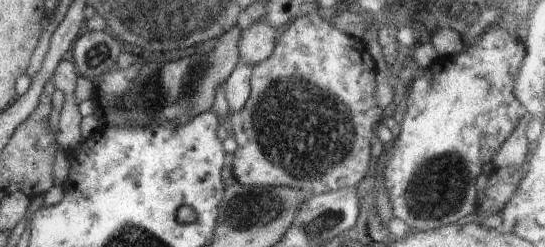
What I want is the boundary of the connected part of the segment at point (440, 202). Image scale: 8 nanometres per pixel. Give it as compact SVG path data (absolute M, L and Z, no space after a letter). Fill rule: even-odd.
M496 23L489 27L480 38L476 40L467 41L466 48L462 53L455 54L454 56L439 56L433 64L423 70L423 75L418 79L413 80L413 87L409 92L407 101L407 111L405 112L403 122L401 124L401 131L393 143L392 154L387 156L385 169L383 171L383 188L386 189L386 194L391 204L393 217L399 219L401 222L406 223L412 230L429 231L437 229L449 224L460 223L464 220L476 218L478 192L475 181L482 173L483 163L492 162L495 153L499 151L499 147L507 141L512 135L513 131L517 129L517 125L527 117L529 109L524 108L515 95L513 95L513 85L515 85L513 75L517 75L521 61L525 57L525 50L523 43L519 42L516 37L511 37L507 29L501 24Z

